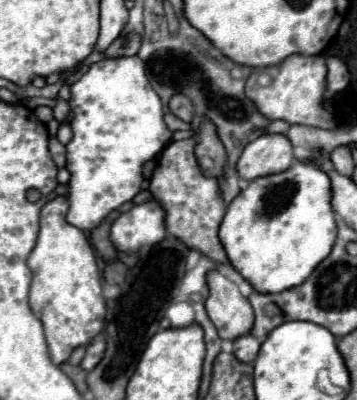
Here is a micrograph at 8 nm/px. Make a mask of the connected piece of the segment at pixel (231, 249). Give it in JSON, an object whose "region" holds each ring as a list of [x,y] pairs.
{"region":[[[296,161],[290,169],[254,179],[228,205],[220,225],[220,241],[226,249],[230,265],[252,285],[258,293],[282,293],[302,285],[316,265],[328,257],[336,239],[336,221],[330,207],[330,177],[312,163]]]}

